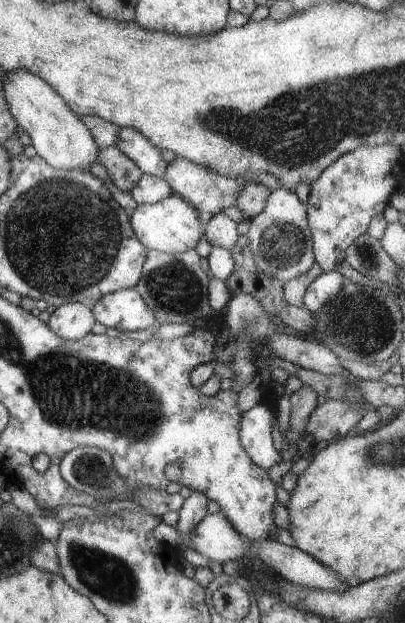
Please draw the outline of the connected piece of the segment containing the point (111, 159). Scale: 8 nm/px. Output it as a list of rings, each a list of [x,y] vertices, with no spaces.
[[[115,145],[99,150],[97,158],[98,162],[105,166],[109,180],[119,190],[131,192],[143,176],[142,170],[135,164],[135,161]]]

